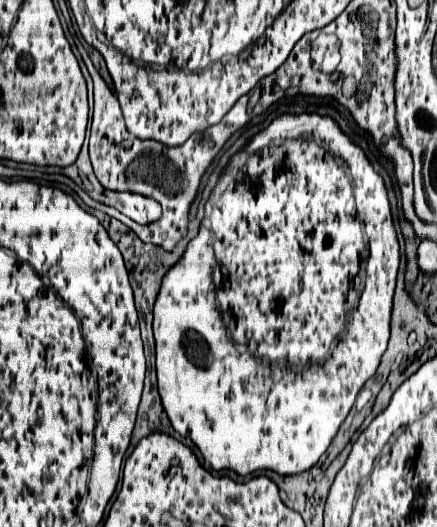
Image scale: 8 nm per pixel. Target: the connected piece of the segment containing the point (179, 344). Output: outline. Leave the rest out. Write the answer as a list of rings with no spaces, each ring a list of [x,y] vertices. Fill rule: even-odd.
[[[314,113],[312,115],[284,114],[276,117],[267,128],[259,132],[244,147],[244,151],[233,155],[209,198],[220,198],[214,205],[214,211],[212,211],[212,204],[205,207],[204,219],[208,220],[209,213],[212,212],[210,217],[212,231],[206,221],[201,224],[200,233],[196,235],[196,239],[188,243],[184,257],[170,269],[170,273],[166,273],[160,295],[154,305],[156,371],[158,371],[158,391],[162,397],[162,405],[168,413],[168,419],[172,421],[172,427],[183,437],[187,437],[188,434],[192,443],[200,449],[202,457],[216,471],[232,469],[238,475],[250,475],[252,471],[262,471],[262,469],[270,469],[280,475],[296,475],[296,473],[308,471],[312,465],[318,463],[320,455],[328,449],[330,441],[338,433],[338,427],[342,425],[348,411],[352,409],[358,391],[376,373],[380,357],[388,345],[390,311],[392,311],[392,297],[394,297],[396,275],[400,265],[400,251],[398,251],[398,241],[396,241],[396,233],[394,233],[394,225],[388,209],[388,195],[386,195],[384,181],[372,169],[364,151],[358,145],[354,145],[330,117],[320,117]],[[214,265],[216,265],[216,287],[212,281]],[[360,277],[364,277],[362,287],[360,287]]]

